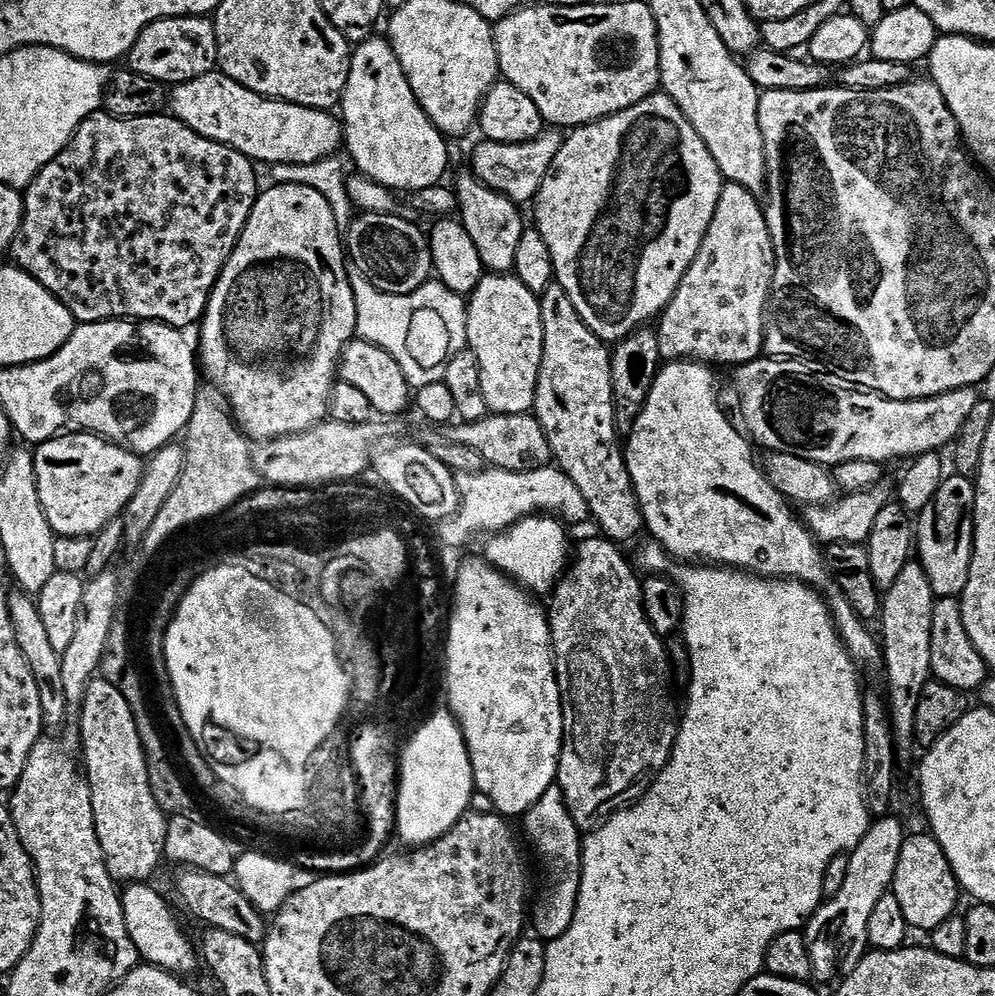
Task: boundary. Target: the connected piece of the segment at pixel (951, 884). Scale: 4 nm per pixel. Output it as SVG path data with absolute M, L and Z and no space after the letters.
M931 834L925 836L905 835L902 854L898 858L898 870L890 892L898 898L909 929L916 928L924 934L931 934L946 918L957 915L962 889L956 881L954 870L942 850L942 846Z

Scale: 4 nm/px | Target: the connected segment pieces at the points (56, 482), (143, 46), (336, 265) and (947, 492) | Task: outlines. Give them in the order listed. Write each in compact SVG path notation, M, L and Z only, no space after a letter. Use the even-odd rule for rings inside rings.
M86 431L56 436L39 445L34 455L38 496L57 537L95 537L127 509L146 475L145 461L131 448Z
M172 16L168 20L156 20L144 28L144 33L131 50L130 68L165 86L175 86L217 71L219 59L216 25L211 19L202 16Z
M286 184L268 186L257 195L244 233L212 292L207 322L198 328L199 367L207 379L208 376L212 379L211 387L226 397L241 428L307 430L325 423L332 403L332 388L338 383L340 357L357 339L356 288L354 280L352 284L348 277L347 267L342 225L336 221L330 202L318 190ZM223 320L224 336L236 356L212 356L212 328L208 323L220 324Z
M949 475L942 482L938 494L918 516L918 563L926 570L930 586L937 598L959 597L970 578L970 562L976 541L976 485L969 477Z

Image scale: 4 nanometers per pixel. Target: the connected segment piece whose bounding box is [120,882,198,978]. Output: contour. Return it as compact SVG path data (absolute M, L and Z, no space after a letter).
M137 882L123 889L120 901L122 914L126 918L126 934L130 934L130 942L134 942L143 963L153 964L174 976L188 978L196 964L198 968L197 949L188 948L188 940L180 929L180 920L175 910L168 905L167 898L152 886L148 882Z

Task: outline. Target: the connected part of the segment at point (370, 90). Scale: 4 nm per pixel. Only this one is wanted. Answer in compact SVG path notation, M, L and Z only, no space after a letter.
M373 38L365 40L352 53L350 78L346 82L342 101L342 123L346 137L346 152L352 155L356 168L364 176L369 176L376 184L384 188L397 188L400 192L411 194L441 183L448 168L449 141L430 122L422 110L406 74L402 62L387 39Z

